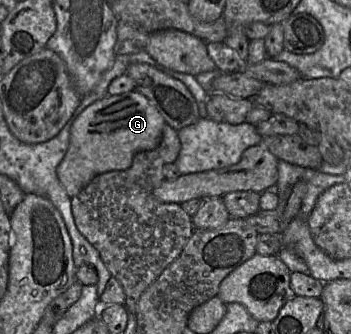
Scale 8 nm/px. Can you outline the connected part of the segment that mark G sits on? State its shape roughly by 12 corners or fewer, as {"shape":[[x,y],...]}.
{"shape":[[135,90],[90,104],[56,169],[68,196],[157,148],[165,123]]}

